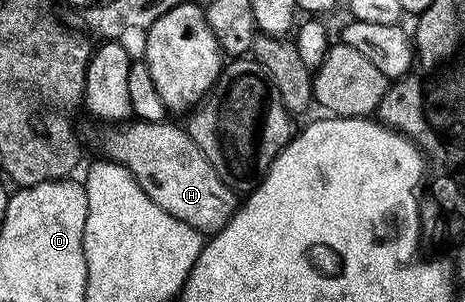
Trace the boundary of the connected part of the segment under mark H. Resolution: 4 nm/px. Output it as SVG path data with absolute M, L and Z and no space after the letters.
M131 119L125 123L115 124L111 128L114 130L102 141L102 149L106 152L103 154L116 164L123 165L130 172L130 176L136 179L136 183L140 183L140 187L148 195L148 199L152 199L152 203L156 203L156 207L164 207L164 211L168 211L168 215L188 223L188 227L192 227L198 233L216 234L234 218L234 210L240 204L239 198L234 198L234 193L230 190L233 188L225 177L221 177L215 171L212 163L208 163L204 151L200 151L200 147L196 147L189 132L183 126L181 129L180 126L173 125L172 121L170 119L164 121Z

